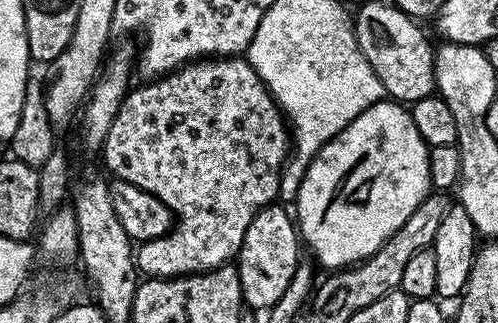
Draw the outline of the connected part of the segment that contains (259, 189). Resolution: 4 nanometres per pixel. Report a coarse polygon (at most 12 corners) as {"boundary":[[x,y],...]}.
{"boundary":[[245,57],[126,95],[100,157],[170,209],[136,265],[233,263],[287,119]]}

